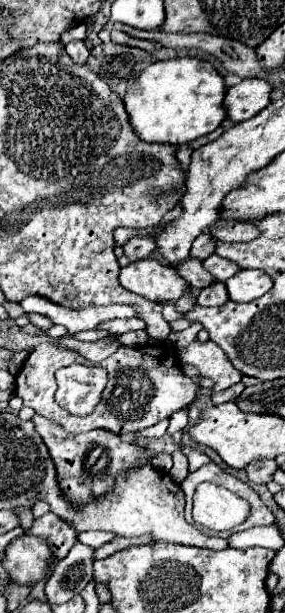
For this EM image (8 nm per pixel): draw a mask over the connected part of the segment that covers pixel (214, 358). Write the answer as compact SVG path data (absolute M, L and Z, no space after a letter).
M212 340L191 343L186 348L176 349L178 362L190 364L200 372L200 376L210 378L214 382L212 392L220 392L238 382L238 370L230 364L224 350L218 348Z

